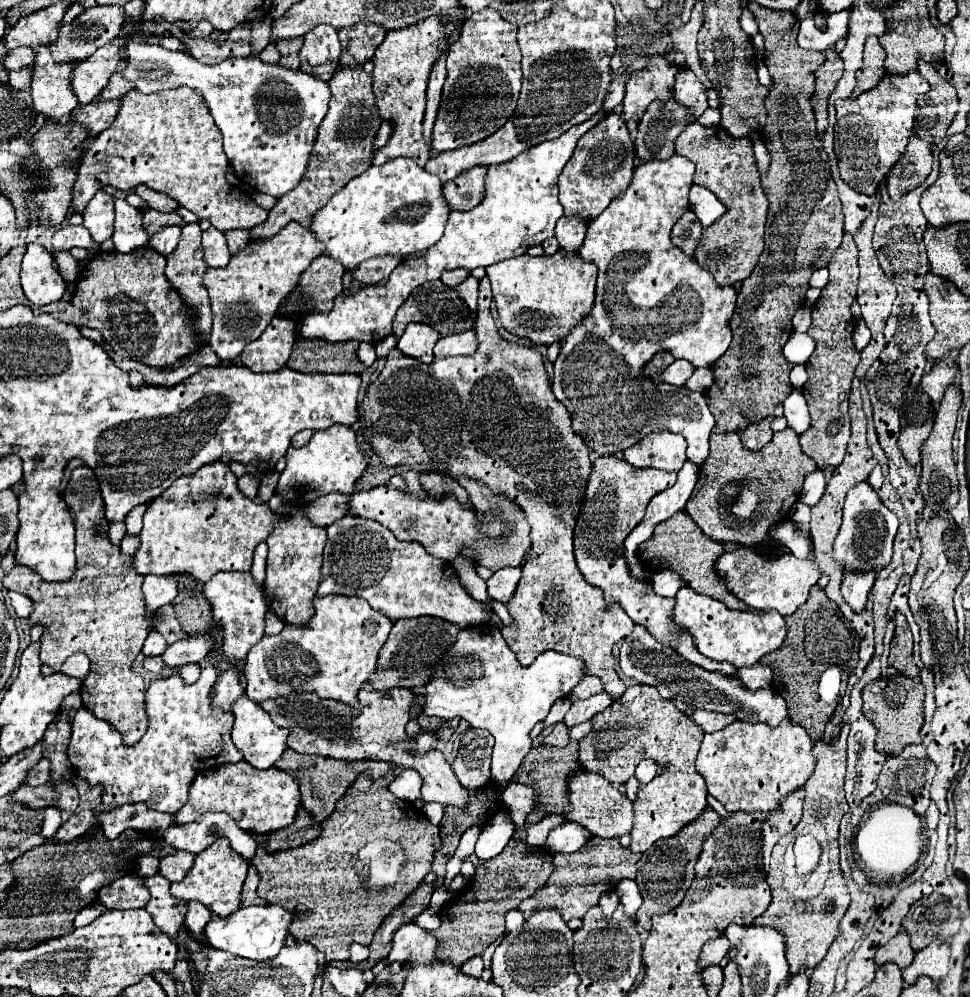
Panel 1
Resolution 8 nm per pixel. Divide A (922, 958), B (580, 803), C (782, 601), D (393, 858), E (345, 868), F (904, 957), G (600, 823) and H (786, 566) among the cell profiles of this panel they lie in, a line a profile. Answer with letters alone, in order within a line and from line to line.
A
B G
C H
D E
F

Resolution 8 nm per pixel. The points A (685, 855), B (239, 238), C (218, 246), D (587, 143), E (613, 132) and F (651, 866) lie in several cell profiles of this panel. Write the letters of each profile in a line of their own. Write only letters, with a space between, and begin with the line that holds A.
A F
B
C
D E

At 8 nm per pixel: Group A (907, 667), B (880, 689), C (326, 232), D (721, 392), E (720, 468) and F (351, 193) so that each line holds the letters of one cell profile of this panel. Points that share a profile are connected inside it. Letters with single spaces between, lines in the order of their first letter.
A
B
C F
D
E

